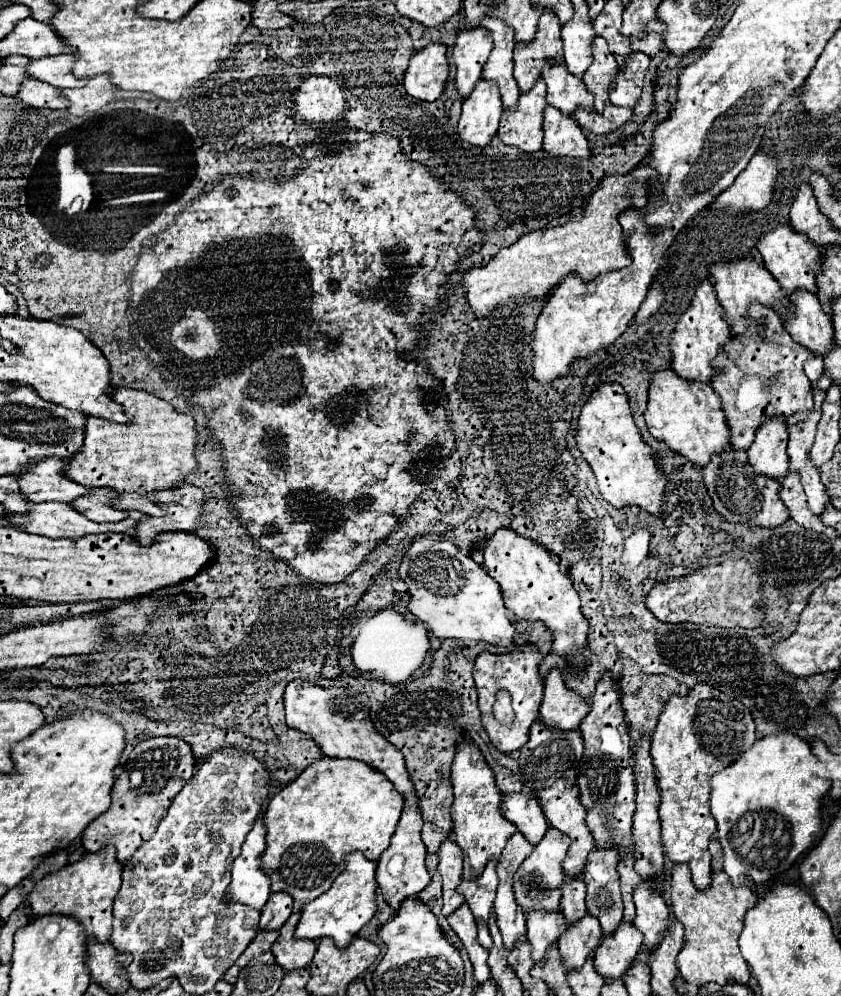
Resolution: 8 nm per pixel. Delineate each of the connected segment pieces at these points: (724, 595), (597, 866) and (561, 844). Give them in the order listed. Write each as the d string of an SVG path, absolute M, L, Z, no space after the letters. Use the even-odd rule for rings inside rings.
M728 558L692 574L654 584L654 588L646 594L644 604L660 622L668 624L694 622L700 626L720 628L758 628L766 616L762 584L764 580L760 578L760 570L752 568L746 558Z
M618 846L594 848L588 854L584 866L584 882L588 886L586 906L592 916L600 920L602 932L610 934L618 928L622 920L622 896L620 896L620 880L618 880L618 862L620 854Z
M548 828L544 838L534 846L534 852L524 860L524 864L514 874L514 894L516 902L522 910L558 910L560 908L560 882L564 880L562 860L566 858L566 850L570 840L566 834L560 834L556 828Z

